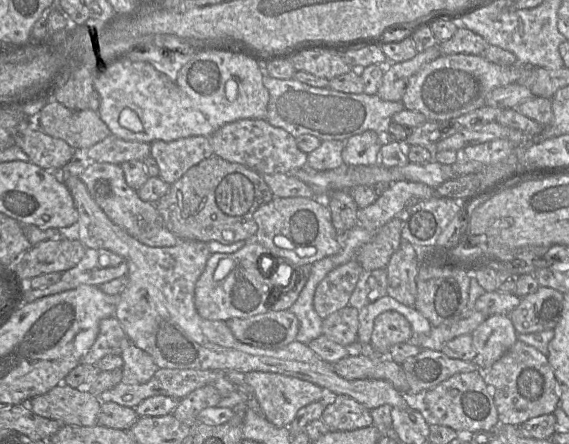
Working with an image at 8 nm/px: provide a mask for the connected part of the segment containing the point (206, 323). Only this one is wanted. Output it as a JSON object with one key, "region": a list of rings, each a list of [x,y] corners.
{"region":[[[69,177],[63,180],[74,199],[79,219],[74,229],[74,236],[86,248],[105,249],[123,257],[128,264],[128,285],[121,292],[120,301],[114,316],[120,322],[130,341],[138,348],[148,353],[160,369],[193,369],[214,371],[238,371],[244,374],[252,371],[272,372],[296,377],[313,383],[329,393],[338,396],[351,397],[358,403],[372,410],[382,405],[391,407],[407,407],[409,398],[397,391],[391,383],[385,380],[359,379],[347,380],[339,376],[334,367],[322,360],[307,345],[295,340],[278,349],[259,348],[242,343],[235,338],[224,321],[202,318],[194,304],[195,285],[211,255],[206,243],[197,240],[181,240],[171,247],[150,247],[139,242],[121,227],[114,224],[89,194],[80,177]]]}

